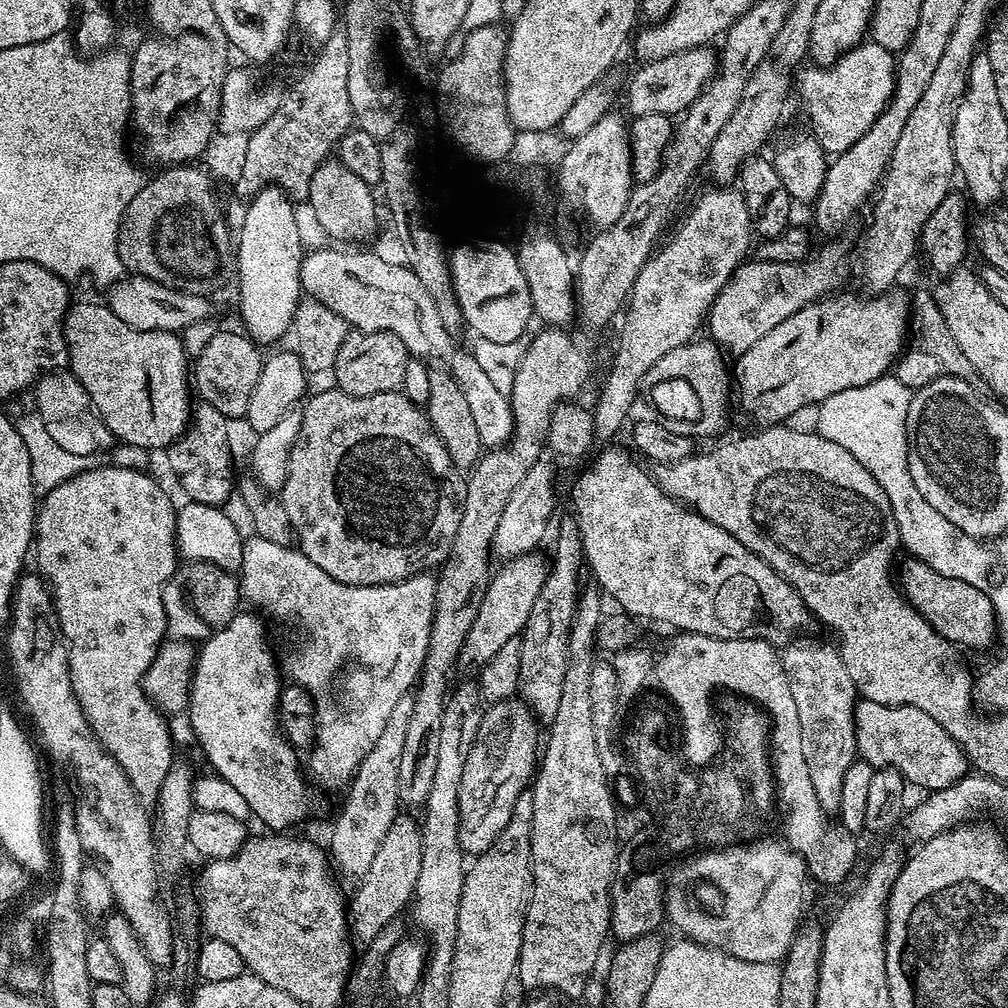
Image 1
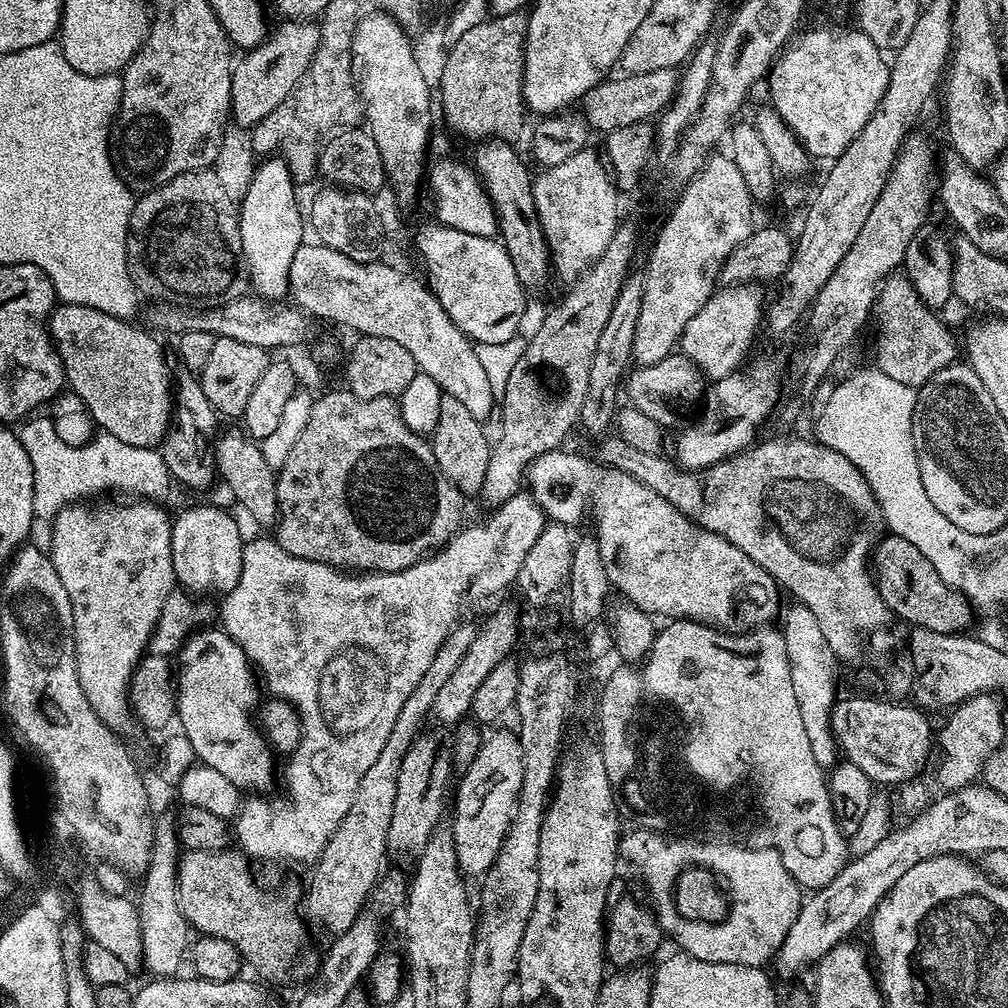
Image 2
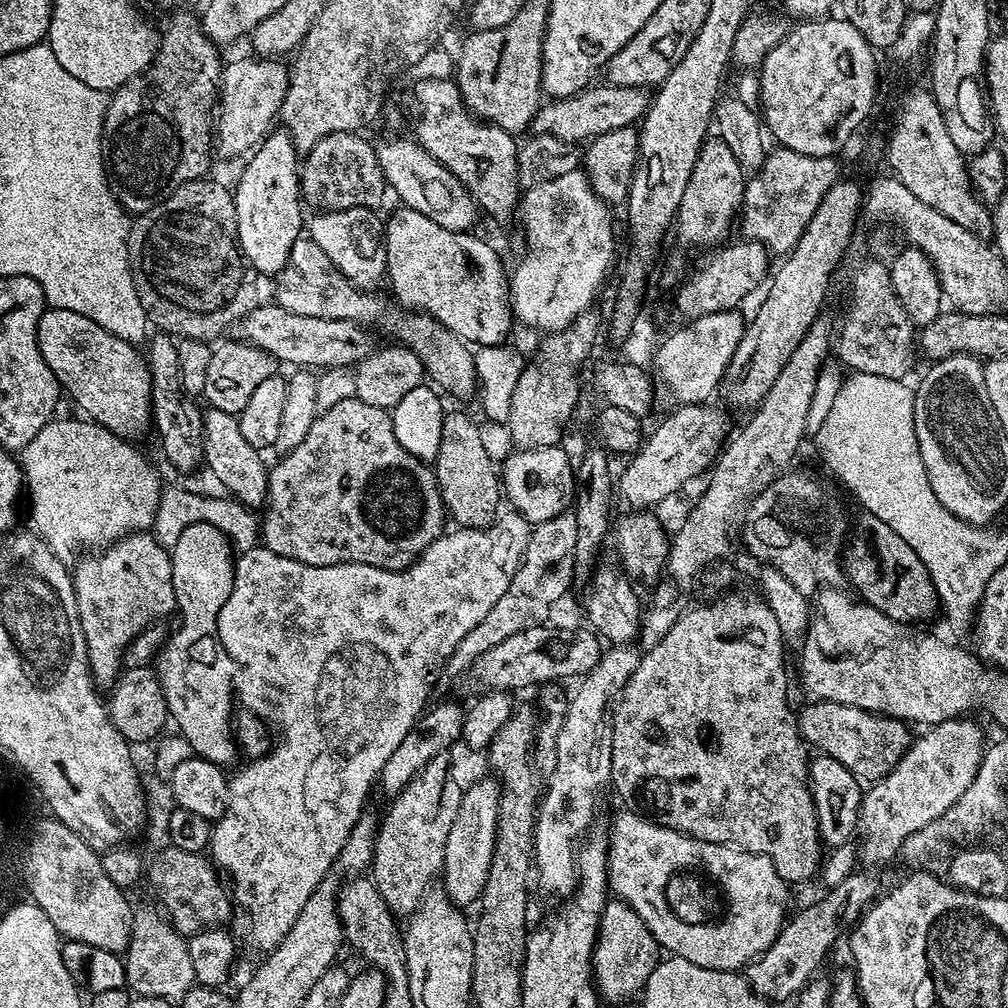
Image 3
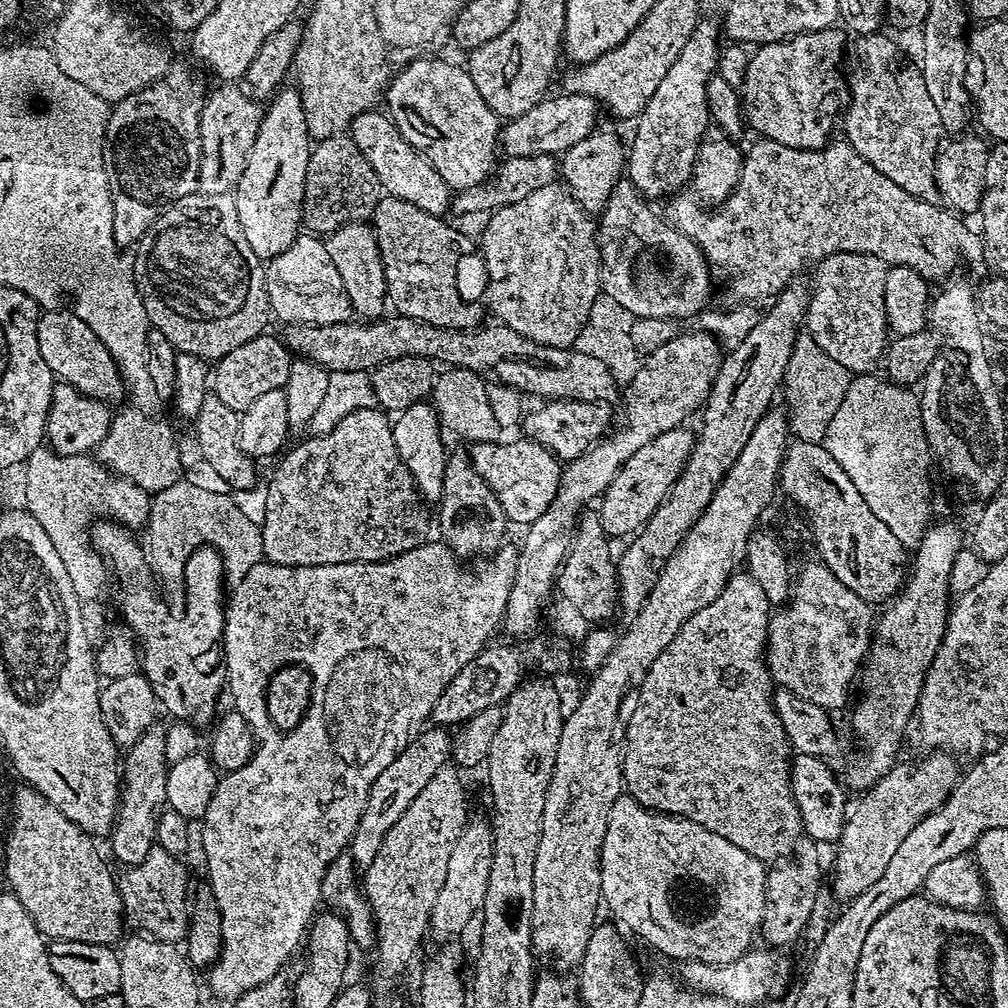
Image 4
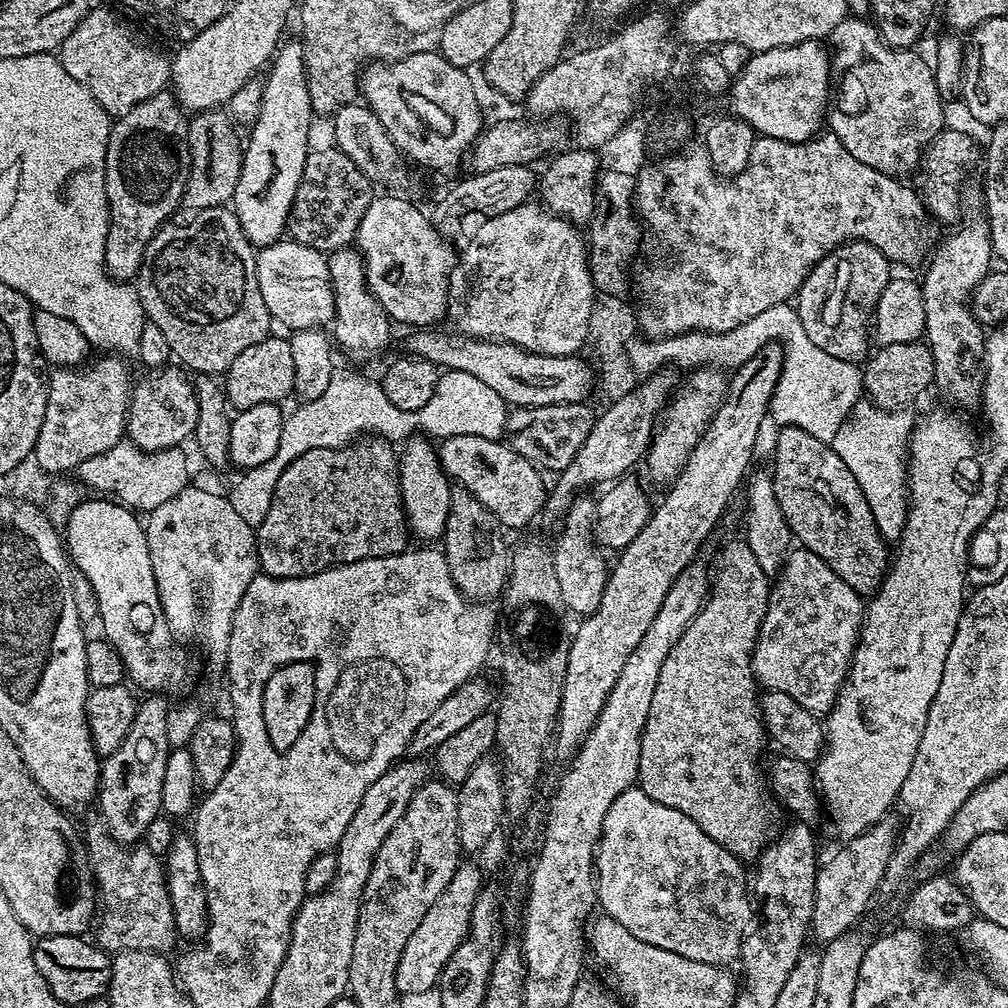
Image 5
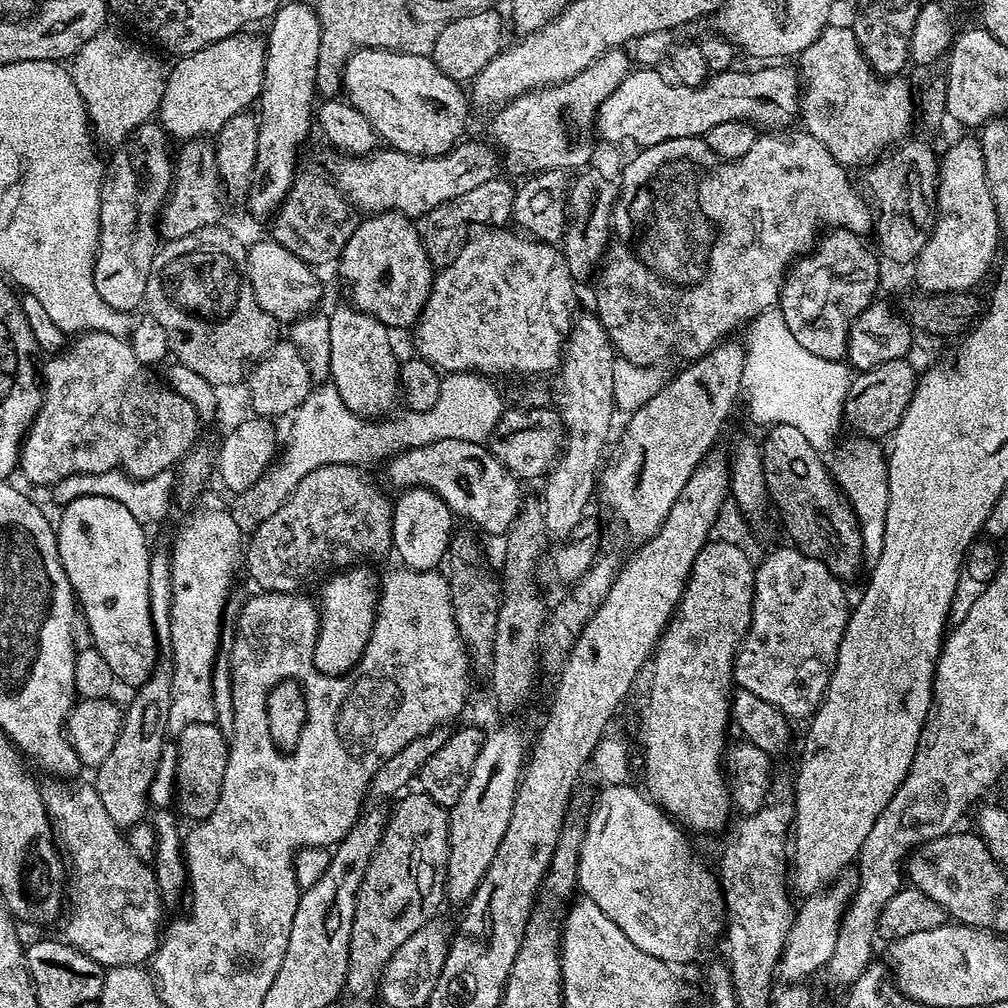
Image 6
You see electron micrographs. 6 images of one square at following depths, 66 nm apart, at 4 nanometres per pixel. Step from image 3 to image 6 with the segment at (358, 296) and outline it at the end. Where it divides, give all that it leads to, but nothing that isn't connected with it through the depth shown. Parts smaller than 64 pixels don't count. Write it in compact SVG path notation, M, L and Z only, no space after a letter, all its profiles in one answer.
M273 238L260 240L248 248L248 277L254 286L254 298L266 314L278 322L291 322L308 315L320 300L320 280L315 276L313 265L286 250Z

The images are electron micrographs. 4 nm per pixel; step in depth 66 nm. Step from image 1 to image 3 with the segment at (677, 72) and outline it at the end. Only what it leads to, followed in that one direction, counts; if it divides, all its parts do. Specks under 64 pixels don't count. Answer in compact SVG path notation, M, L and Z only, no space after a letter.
M605 83L605 88L589 86L583 92L573 96L562 96L541 103L530 125L531 131L538 135L552 135L564 141L568 146L575 145L575 140L587 142L594 136L601 136L610 130L631 128L644 116L650 103L647 88L631 88L621 84Z

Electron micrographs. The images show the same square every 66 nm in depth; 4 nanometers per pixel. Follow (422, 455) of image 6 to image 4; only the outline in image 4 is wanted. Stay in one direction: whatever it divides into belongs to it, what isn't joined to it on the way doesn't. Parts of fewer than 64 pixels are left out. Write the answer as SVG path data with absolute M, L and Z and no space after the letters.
M519 438L509 444L501 442L476 442L471 445L470 457L473 467L489 484L497 496L505 518L513 525L527 526L541 514L546 514L548 503L558 494L562 464L555 453L536 444L532 439Z

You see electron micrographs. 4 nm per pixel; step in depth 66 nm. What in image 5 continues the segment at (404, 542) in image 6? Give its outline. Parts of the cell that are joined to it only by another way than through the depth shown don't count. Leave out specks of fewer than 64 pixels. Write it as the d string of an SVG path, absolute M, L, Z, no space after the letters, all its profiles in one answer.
M420 436L409 439L404 446L405 452L399 453L397 467L400 469L400 496L409 531L415 537L417 535L424 539L421 541L434 542L432 540L437 541L444 533L454 490L440 465L439 453L433 443L422 439Z

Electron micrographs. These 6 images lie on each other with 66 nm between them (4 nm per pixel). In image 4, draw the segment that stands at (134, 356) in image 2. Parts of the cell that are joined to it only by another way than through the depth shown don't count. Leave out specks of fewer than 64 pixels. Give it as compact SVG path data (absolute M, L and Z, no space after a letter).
M41 311L39 320L36 321L36 333L38 334L38 354L42 354L46 366L50 366L53 377L61 384L74 386L82 394L86 394L95 400L113 402L112 400L123 401L126 396L126 385L123 377L120 376L120 367L116 359L112 357L110 350L78 318L78 314L69 312Z

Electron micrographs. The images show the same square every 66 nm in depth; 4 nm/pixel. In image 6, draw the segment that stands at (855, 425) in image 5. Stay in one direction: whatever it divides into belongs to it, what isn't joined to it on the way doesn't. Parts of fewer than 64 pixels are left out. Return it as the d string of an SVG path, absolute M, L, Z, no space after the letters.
M860 442L852 450L846 451L838 463L832 466L832 473L841 491L851 503L858 520L863 540L863 559L870 564L876 562L882 552L885 538L886 506L889 505L887 459L870 442Z

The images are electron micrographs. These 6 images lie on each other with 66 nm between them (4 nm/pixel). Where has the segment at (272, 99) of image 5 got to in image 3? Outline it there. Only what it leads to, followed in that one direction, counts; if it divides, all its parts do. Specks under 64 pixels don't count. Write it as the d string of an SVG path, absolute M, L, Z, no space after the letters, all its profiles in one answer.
M284 130L276 131L269 131L247 157L248 165L234 187L240 248L257 273L264 275L265 272L269 278L275 277L286 266L290 250L301 239L306 224L306 215L300 209L302 160L291 135Z

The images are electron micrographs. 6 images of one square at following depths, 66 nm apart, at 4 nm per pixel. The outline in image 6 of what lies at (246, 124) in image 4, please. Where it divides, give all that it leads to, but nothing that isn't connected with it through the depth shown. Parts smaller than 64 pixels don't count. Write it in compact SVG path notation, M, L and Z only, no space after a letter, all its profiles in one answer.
M197 138L183 143L174 160L172 191L169 192L158 217L158 232L165 241L177 240L200 228L215 225L220 216L220 199L226 193L220 183L215 147L207 139Z

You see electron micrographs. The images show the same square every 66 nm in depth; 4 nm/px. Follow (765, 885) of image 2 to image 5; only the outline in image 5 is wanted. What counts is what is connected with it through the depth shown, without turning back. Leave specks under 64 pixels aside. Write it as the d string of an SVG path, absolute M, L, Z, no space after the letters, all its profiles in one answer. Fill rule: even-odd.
M633 786L606 810L596 850L596 898L603 915L626 926L634 938L694 962L728 966L740 954L742 931L736 920L750 908L743 866L741 857L706 835L682 810L670 810ZM672 884L680 884L680 892L672 892Z

